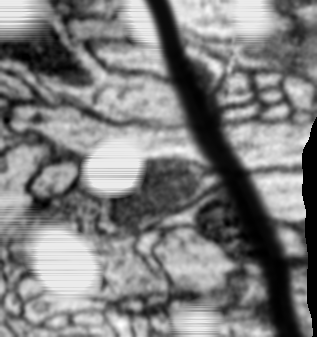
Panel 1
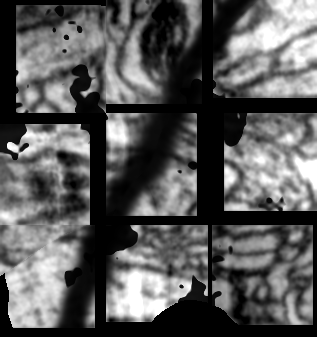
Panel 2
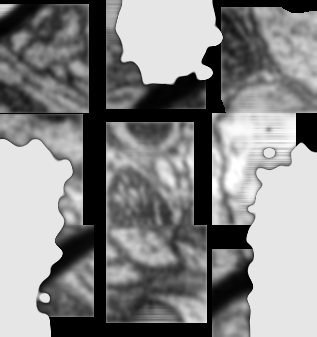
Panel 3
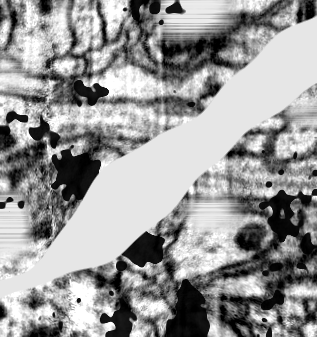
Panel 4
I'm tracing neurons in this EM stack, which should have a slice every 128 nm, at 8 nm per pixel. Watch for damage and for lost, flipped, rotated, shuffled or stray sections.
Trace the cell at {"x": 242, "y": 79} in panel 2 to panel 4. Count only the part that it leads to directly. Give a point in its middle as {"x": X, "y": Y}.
{"x": 254, "y": 144}

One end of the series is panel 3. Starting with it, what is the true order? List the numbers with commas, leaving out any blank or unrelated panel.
3, 4, 2, 1

